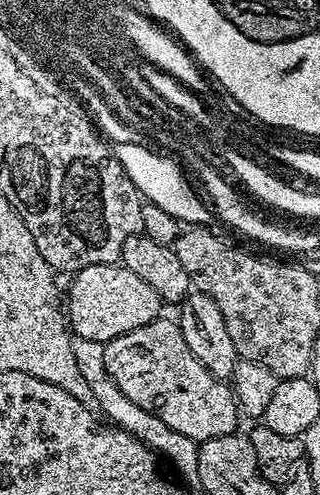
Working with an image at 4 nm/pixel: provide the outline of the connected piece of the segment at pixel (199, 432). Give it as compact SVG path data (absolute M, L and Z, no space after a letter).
M161 315L155 321L146 323L146 327L126 331L126 335L118 335L104 345L106 371L110 375L110 379L120 388L122 395L126 395L126 399L138 403L138 407L142 407L146 411L156 413L158 419L162 419L162 423L174 427L174 431L182 431L182 435L190 435L190 439L194 439L198 443L237 432L238 410L231 384L227 380L215 378L190 353L177 322L172 319L167 321L166 317Z

